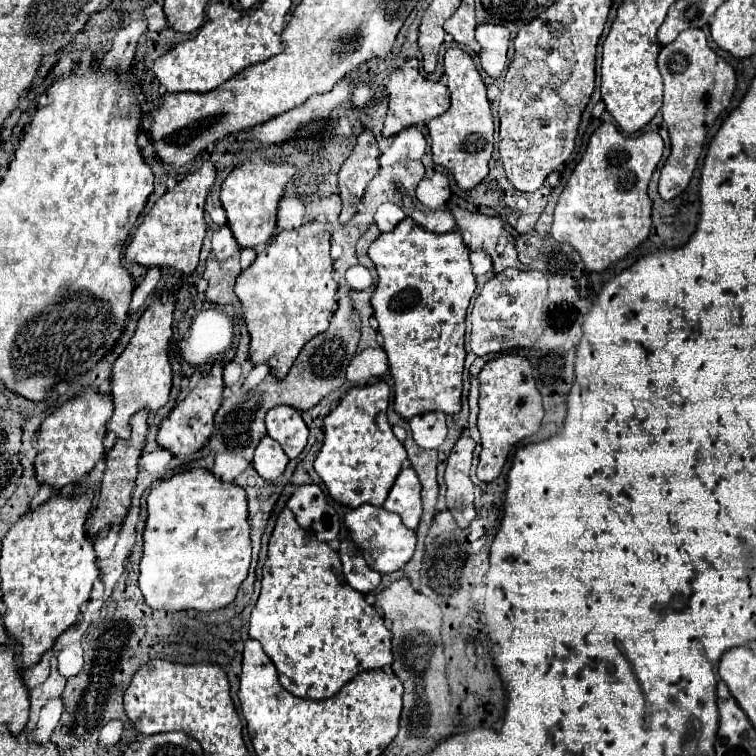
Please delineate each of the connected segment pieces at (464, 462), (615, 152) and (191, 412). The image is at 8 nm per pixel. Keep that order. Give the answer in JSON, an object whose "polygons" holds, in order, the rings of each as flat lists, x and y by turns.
{"polygons":[[[461,436,449,454,445,470,447,508,461,528,467,528,475,518,475,508,473,508,475,486,469,478,473,448,475,448,473,438]],[[605,122,591,134,581,162,559,196,551,228,557,242,567,242,581,254,587,270,603,272,647,240,651,232,647,186,661,156,663,138,657,132,631,138]],[[215,360,207,366,209,366,207,370,197,368,193,372,193,376,189,378,189,386,185,390,181,390,181,394,177,398,177,406,171,410,171,414,159,426,159,434,157,434,159,446,171,450,173,456,177,456,177,458,185,458,185,456,197,452,213,434,213,416,223,402,223,390,225,390,223,366,225,364]]]}

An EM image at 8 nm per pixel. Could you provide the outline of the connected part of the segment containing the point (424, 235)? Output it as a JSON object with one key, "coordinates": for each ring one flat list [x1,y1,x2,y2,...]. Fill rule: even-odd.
{"coordinates":[[405,218,395,230,379,234,369,246,369,258,379,272,371,306,395,380,395,412,405,420,435,410,459,414,465,310,475,292,469,250,461,234,433,234]]}

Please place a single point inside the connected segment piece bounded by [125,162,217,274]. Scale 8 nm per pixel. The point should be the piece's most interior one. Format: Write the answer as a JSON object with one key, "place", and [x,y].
{"place":[171,234]}

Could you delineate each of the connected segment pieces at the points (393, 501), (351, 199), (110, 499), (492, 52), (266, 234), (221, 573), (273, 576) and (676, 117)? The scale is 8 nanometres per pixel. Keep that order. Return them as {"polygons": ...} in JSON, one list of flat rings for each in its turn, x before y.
{"polygons":[[[403,468,399,472,383,506,389,512,399,514,407,528,417,528,421,518,421,484,413,468]],[[363,130,357,138,355,148,339,170,339,196,343,200,341,224,349,222,357,212,357,204,363,198,367,182,379,170,379,148,371,130]],[[145,408,141,412,137,412,133,418,131,418,131,438,129,440,117,440,115,446,107,452,105,460,107,460,107,470,105,470,105,476,103,476,103,484,101,484,101,494,99,494,99,504,95,508,95,514,91,516,89,520,89,526,87,526,87,532,89,536,93,538,101,528,109,526,109,524,115,524,119,522,119,518,123,518,129,510,129,504,131,504,131,492,133,492,133,484,135,484,135,476,137,476,137,460,143,452,143,442,145,442,145,436,147,436,147,416,149,412,145,412]],[[481,24,477,26,477,42,481,44,481,68,491,78,499,78,507,68,509,30,501,24]],[[263,154,249,156,237,164,221,184,221,202,227,212,227,224,241,248,257,248,267,244,277,228,277,208,283,198,287,182,293,178,295,166,277,162]],[[193,468,155,484,147,496,147,524,139,588,145,602,159,610,219,610,231,604,251,564,251,538,247,522,247,494,241,486,215,478,205,468]],[[285,508,269,540,261,596,251,612,249,636,259,640,273,660,281,686,299,698,325,700,365,670,393,662,391,632,361,592,345,584,341,558,329,544,319,544]],[[683,30,675,42,663,46,659,52,659,72,665,82,661,114,671,136,671,154,661,170,659,194,663,200,673,200,687,188,701,156,707,130,729,106,737,80,735,70,707,46,703,30]]]}

